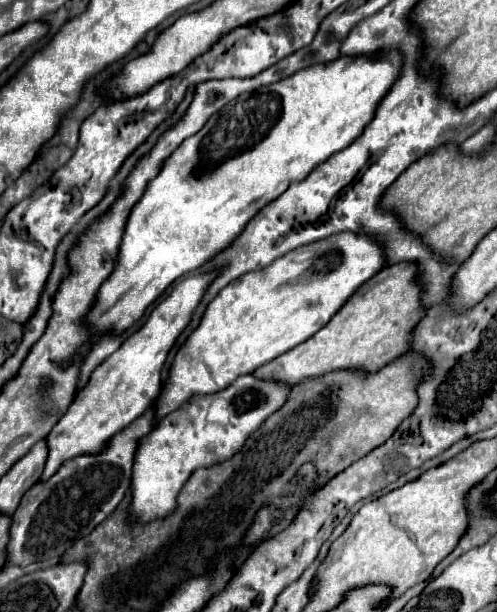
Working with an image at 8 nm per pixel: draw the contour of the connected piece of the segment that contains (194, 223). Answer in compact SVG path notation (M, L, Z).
M384 50L372 56L340 56L338 60L304 68L280 82L262 86L254 92L228 102L208 124L182 144L170 156L160 174L148 184L142 200L132 208L120 256L114 272L98 290L96 308L90 310L88 322L100 334L108 330L124 332L144 310L178 278L198 270L218 250L226 248L248 224L248 220L270 200L278 198L292 182L304 180L322 160L344 150L372 122L378 104L390 92L402 72L402 52Z

